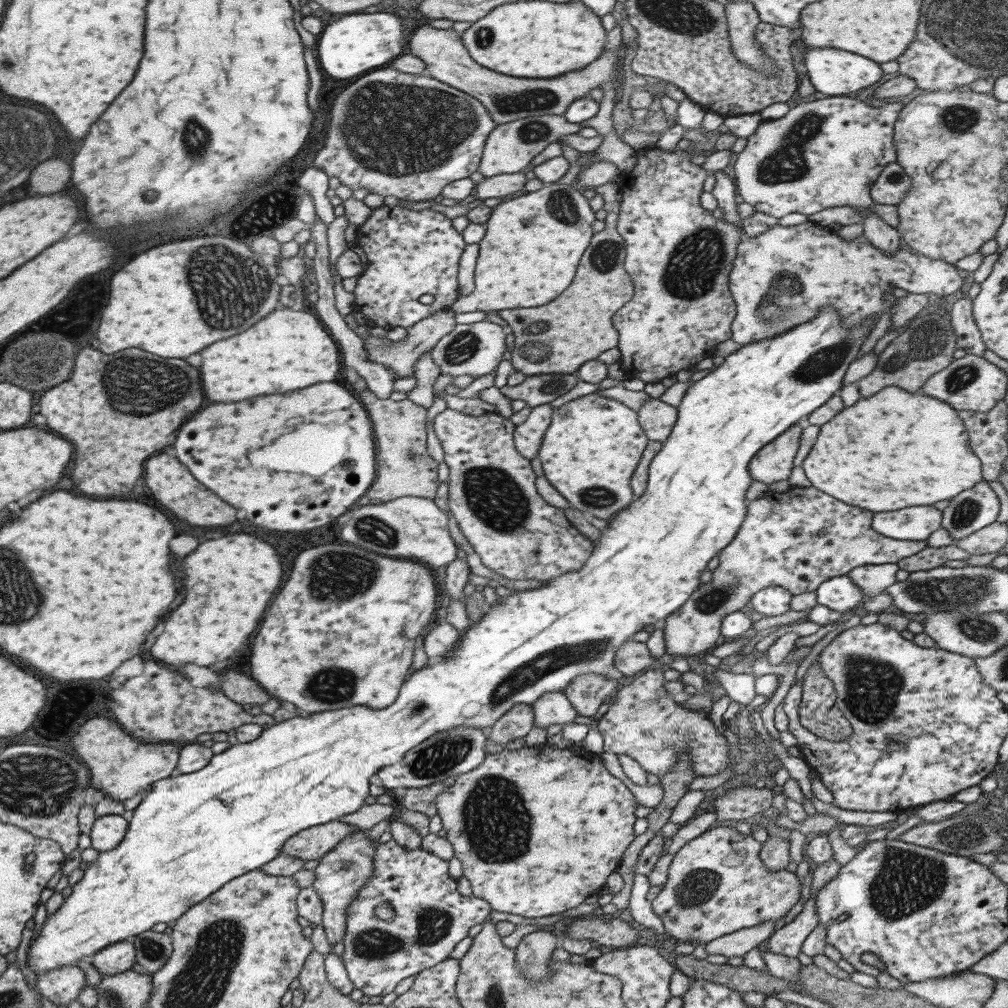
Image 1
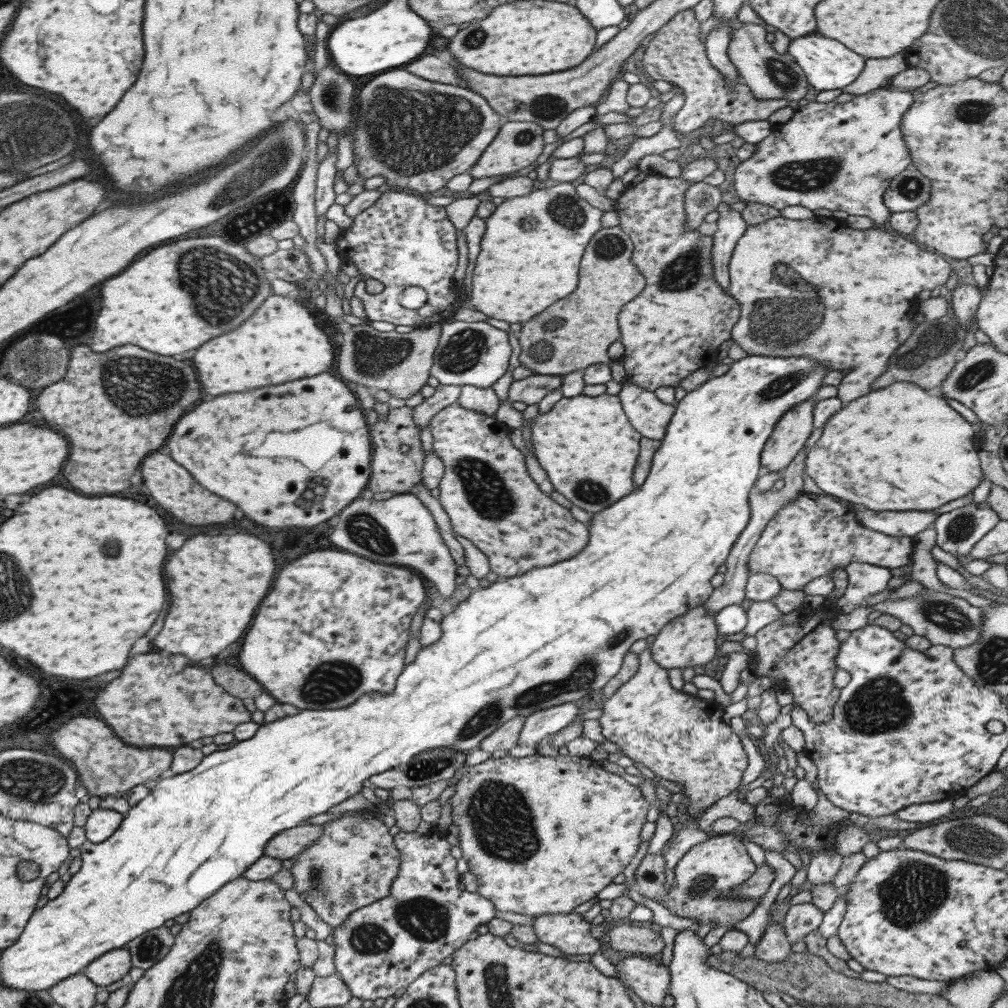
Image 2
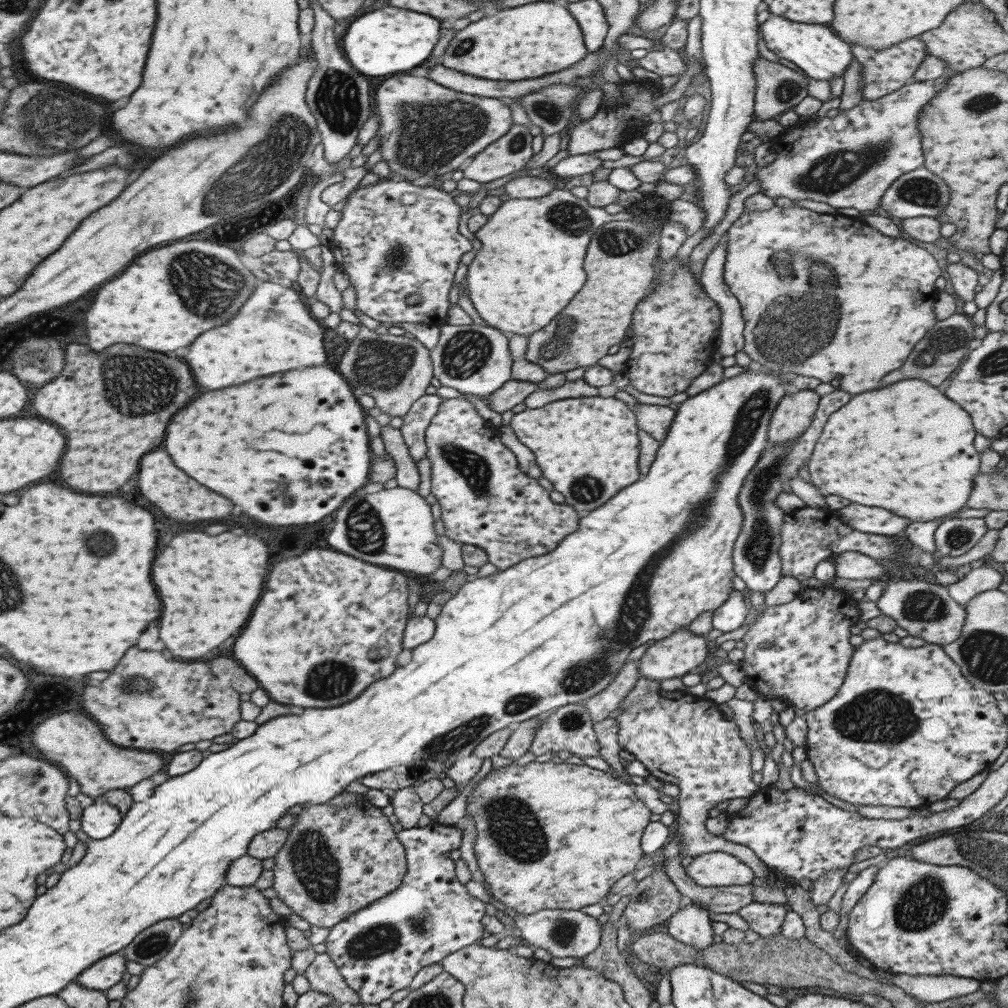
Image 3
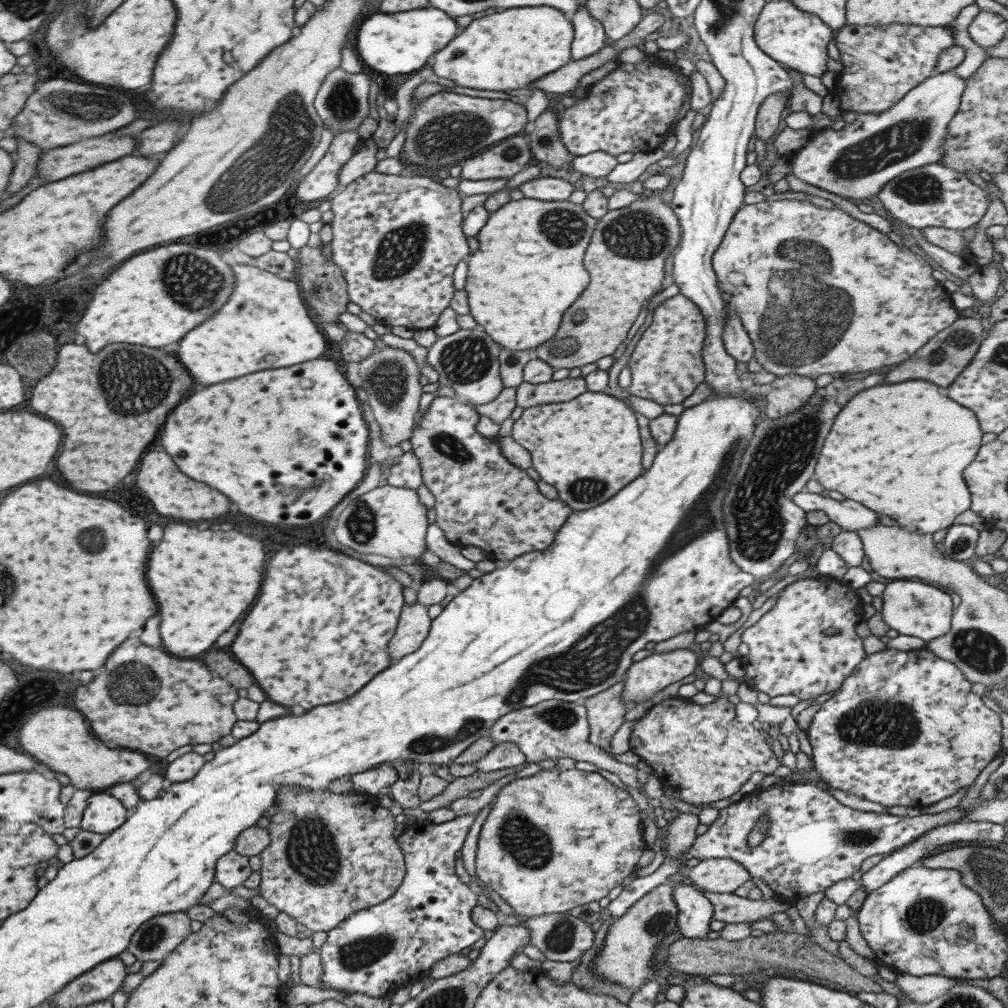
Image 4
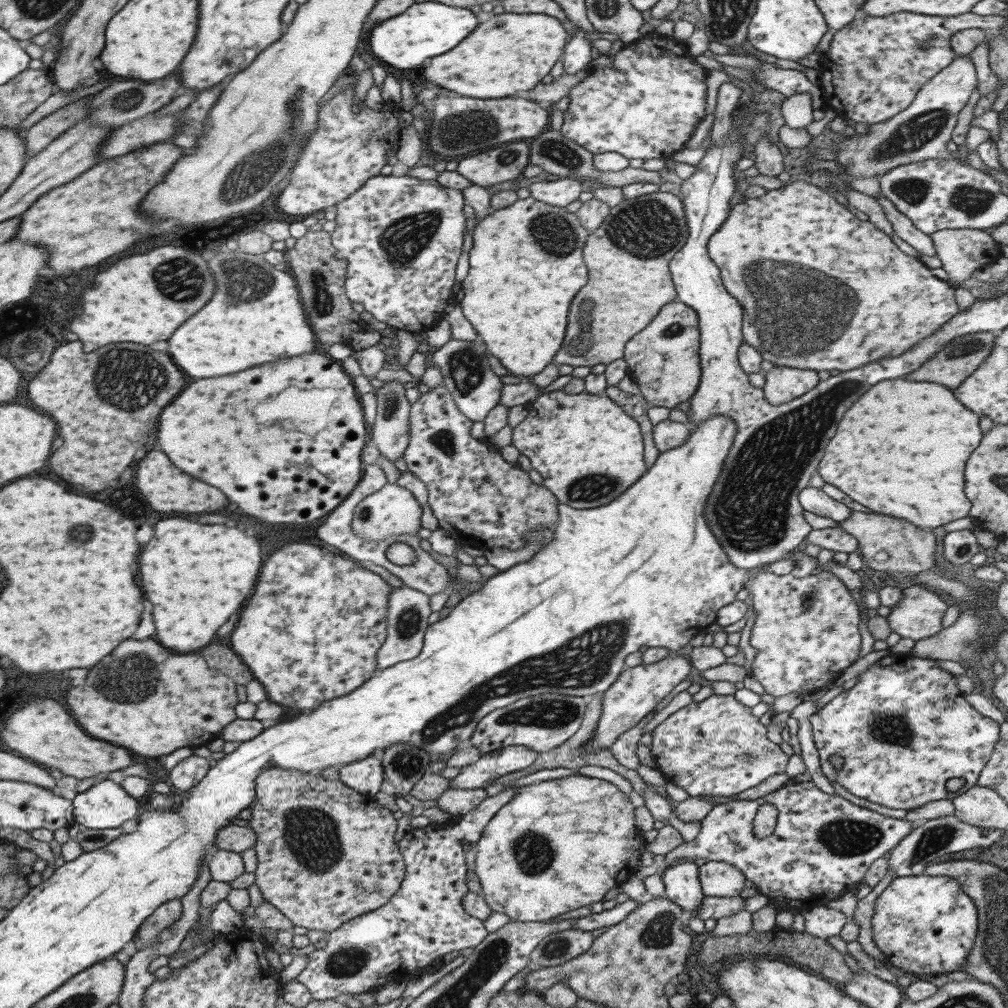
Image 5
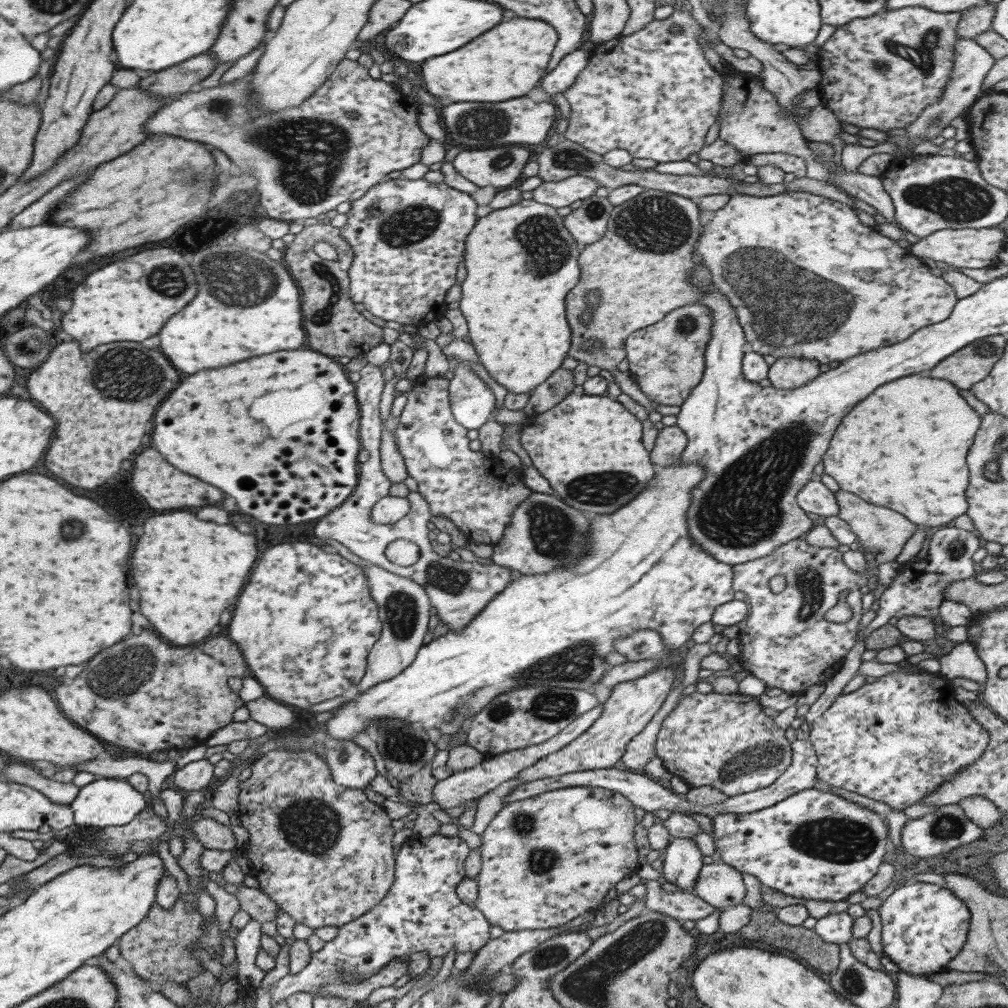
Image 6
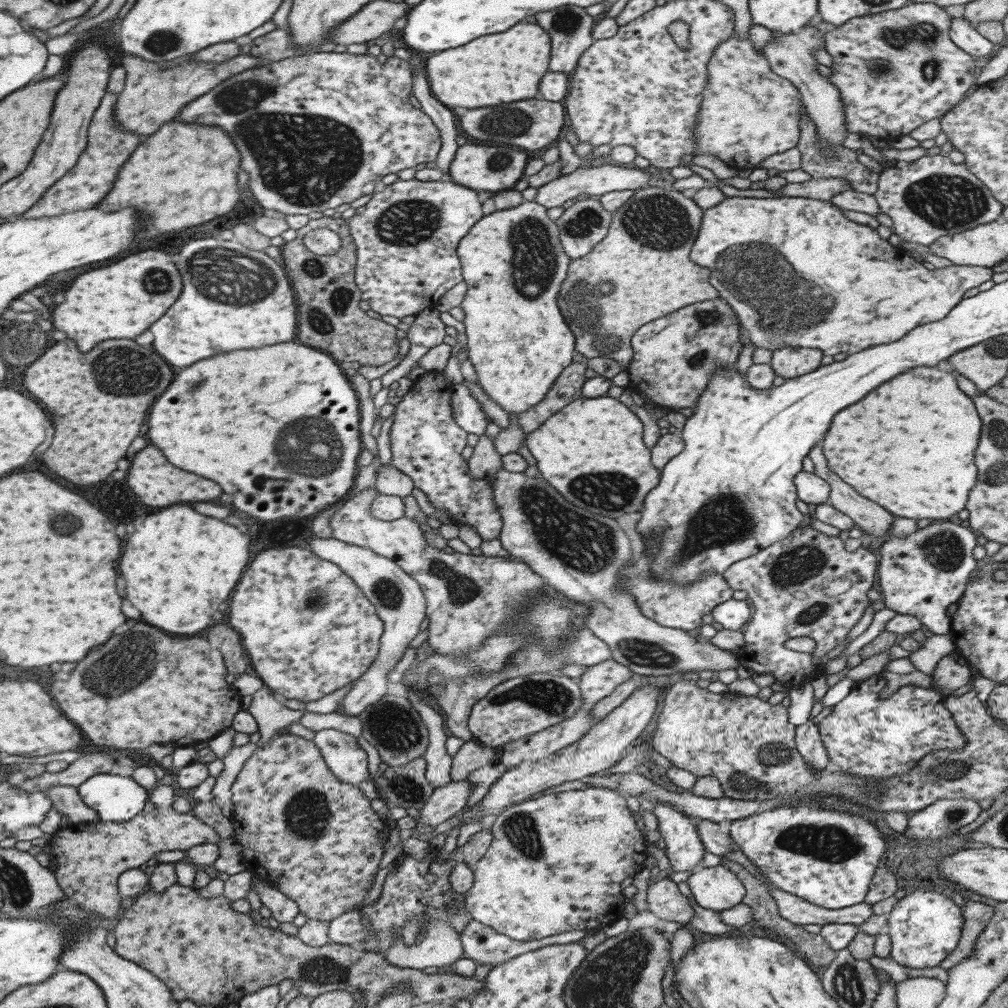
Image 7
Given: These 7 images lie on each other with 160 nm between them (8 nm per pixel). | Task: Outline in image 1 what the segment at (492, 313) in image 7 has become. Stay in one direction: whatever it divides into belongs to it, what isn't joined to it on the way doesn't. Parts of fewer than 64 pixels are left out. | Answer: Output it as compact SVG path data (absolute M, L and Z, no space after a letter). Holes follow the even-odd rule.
M555 182L494 206L484 222L483 238L478 242L474 288L449 309L458 314L531 308L559 296L569 286L577 262L594 235L591 222L595 217L587 201L571 184Z

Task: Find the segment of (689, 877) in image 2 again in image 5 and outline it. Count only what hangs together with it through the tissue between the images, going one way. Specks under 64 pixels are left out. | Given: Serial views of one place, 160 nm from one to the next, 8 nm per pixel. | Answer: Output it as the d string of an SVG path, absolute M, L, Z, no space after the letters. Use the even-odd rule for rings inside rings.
M708 861L698 870L699 885L704 896L734 897L744 886L743 874L725 862Z

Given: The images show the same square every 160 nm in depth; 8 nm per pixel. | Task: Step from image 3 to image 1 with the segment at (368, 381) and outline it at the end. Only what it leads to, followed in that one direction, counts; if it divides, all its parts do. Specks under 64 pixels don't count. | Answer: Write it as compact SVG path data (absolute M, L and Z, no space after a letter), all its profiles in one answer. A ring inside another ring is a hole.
M449 308L434 312L431 316L407 328L408 335L400 342L392 342L387 337L367 335L367 339L361 339L368 356L367 360L373 362L373 364L379 364L379 366L382 364L384 367L387 366L389 370L393 370L393 380L413 376L413 366L417 364L419 357L424 352L430 351L438 339L445 336L456 325L453 315L454 312Z

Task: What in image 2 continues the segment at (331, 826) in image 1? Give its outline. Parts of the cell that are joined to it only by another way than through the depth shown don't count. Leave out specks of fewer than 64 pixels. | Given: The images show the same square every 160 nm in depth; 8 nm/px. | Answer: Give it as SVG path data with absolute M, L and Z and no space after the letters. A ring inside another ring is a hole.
M323 825L295 826L288 830L282 830L274 835L273 839L265 845L264 856L277 858L278 860L293 860L297 855L303 853L305 847L313 845L322 835Z

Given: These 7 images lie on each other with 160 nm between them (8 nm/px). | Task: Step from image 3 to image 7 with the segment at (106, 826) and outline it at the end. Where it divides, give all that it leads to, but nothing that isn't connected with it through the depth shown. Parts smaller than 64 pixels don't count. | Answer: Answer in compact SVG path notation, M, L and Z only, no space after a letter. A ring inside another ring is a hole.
M97 773L76 786L82 803L96 812L97 818L103 823L125 822L139 814L148 801L149 790L139 786L131 777Z

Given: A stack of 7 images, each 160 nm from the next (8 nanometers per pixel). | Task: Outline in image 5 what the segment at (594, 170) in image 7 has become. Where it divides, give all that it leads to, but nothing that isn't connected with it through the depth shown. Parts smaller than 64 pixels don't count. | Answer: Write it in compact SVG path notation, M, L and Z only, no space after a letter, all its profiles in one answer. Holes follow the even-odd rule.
M570 179L534 182L528 186L529 197L549 206L564 207L577 199L581 182Z

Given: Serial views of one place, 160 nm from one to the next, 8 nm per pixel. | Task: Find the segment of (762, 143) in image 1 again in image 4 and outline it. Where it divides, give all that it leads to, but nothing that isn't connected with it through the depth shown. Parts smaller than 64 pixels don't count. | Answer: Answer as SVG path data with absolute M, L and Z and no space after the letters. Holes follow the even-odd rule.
M952 71L936 73L910 88L899 100L880 113L856 114L850 123L845 123L840 130L831 127L819 129L809 140L798 148L791 158L791 174L801 182L839 194L843 198L871 198L886 182L901 172L919 168L927 164L938 163L943 156L942 138L947 132L946 126L957 110L960 94L964 91L964 80Z

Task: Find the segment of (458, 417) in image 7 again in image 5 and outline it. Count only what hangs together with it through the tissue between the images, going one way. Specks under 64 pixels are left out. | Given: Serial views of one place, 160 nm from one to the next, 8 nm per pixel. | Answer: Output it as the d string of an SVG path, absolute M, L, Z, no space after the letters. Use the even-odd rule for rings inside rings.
M451 338L431 353L431 362L438 368L442 377L441 385L449 392L455 408L472 423L483 421L489 410L497 406L502 388L498 376L493 374L487 363L485 354L488 353L486 346L479 340Z

